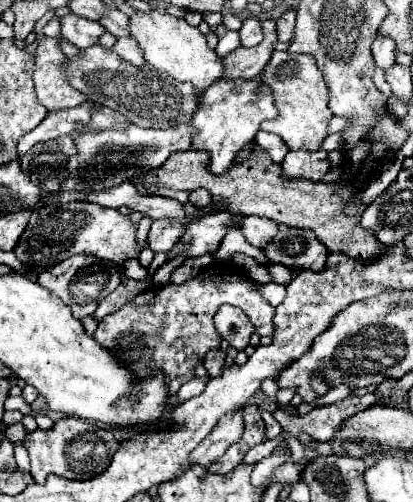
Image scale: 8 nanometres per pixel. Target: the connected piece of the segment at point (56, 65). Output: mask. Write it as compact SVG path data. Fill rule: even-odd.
M45 37L39 41L37 53L35 53L35 91L39 101L49 109L67 109L81 105L87 97L81 95L77 89L73 89L63 75L61 63L67 57L61 53L57 39Z

